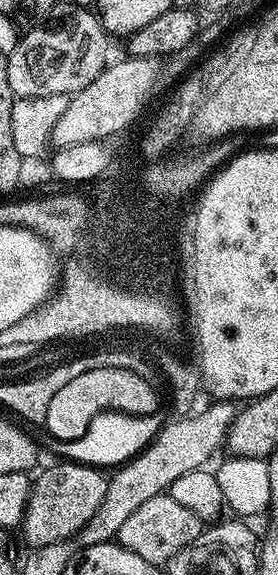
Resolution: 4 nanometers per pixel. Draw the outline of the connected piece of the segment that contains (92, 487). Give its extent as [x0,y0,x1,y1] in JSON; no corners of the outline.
[21,460,109,548]

